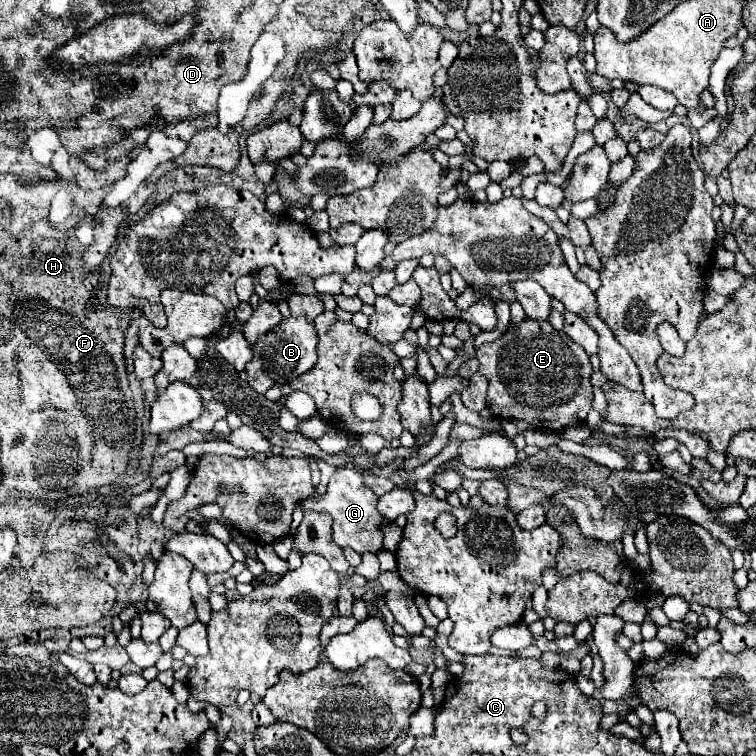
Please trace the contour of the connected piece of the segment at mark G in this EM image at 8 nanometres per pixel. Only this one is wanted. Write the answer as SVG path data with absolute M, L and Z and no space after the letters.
M344 467L334 473L324 495L320 495L318 499L304 499L300 503L306 507L306 511L326 511L334 517L332 537L340 547L352 547L356 553L378 553L382 549L382 533L378 531L382 515L376 509L376 501L378 495L364 485L362 475L356 469Z

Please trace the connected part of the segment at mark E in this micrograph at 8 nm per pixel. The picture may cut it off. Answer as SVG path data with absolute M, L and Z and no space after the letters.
M524 319L518 325L510 325L508 331L494 343L484 343L476 357L480 361L478 373L488 379L486 407L498 419L524 419L534 429L550 429L558 431L570 425L582 425L586 421L588 411L592 409L592 383L590 373L592 365L588 353L574 343L564 331L554 329L548 321Z

